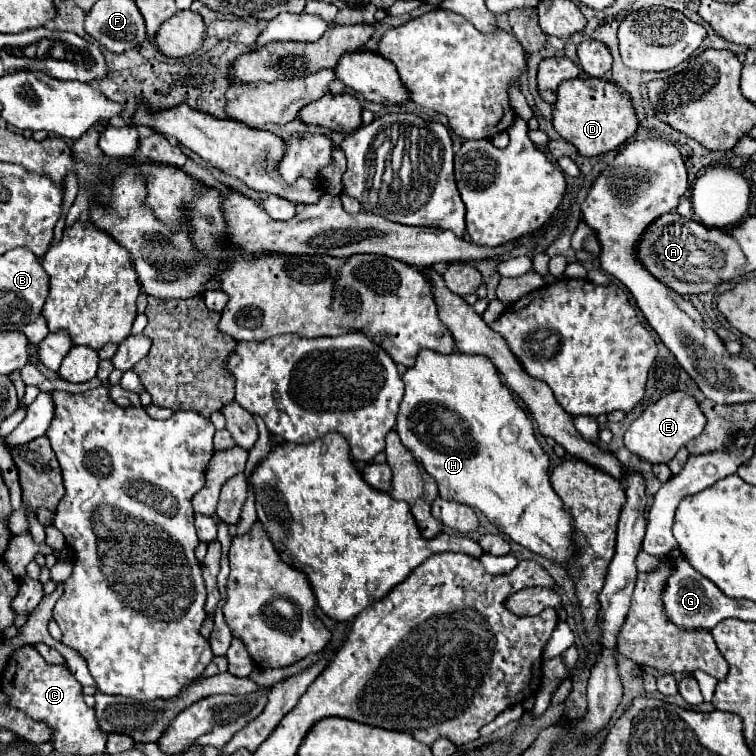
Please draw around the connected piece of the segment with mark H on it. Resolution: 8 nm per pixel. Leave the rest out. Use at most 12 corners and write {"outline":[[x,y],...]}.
{"outline":[[422,350],[396,432],[440,496],[568,568],[574,518],[484,356]]}

